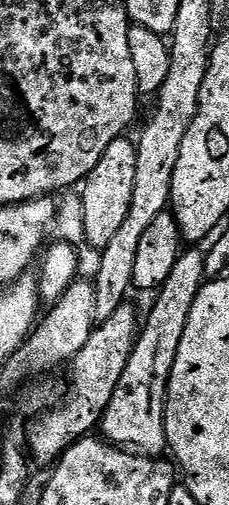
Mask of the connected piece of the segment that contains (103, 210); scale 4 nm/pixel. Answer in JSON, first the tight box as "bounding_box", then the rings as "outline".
{"bounding_box":[80,136,138,252],"outline":[[[123,136],[108,144],[100,164],[92,168],[86,177],[80,193],[80,234],[94,252],[108,248],[108,243],[116,237],[116,231],[124,225],[128,208],[132,208],[132,188],[136,185],[136,156],[138,147],[129,137]]]}

